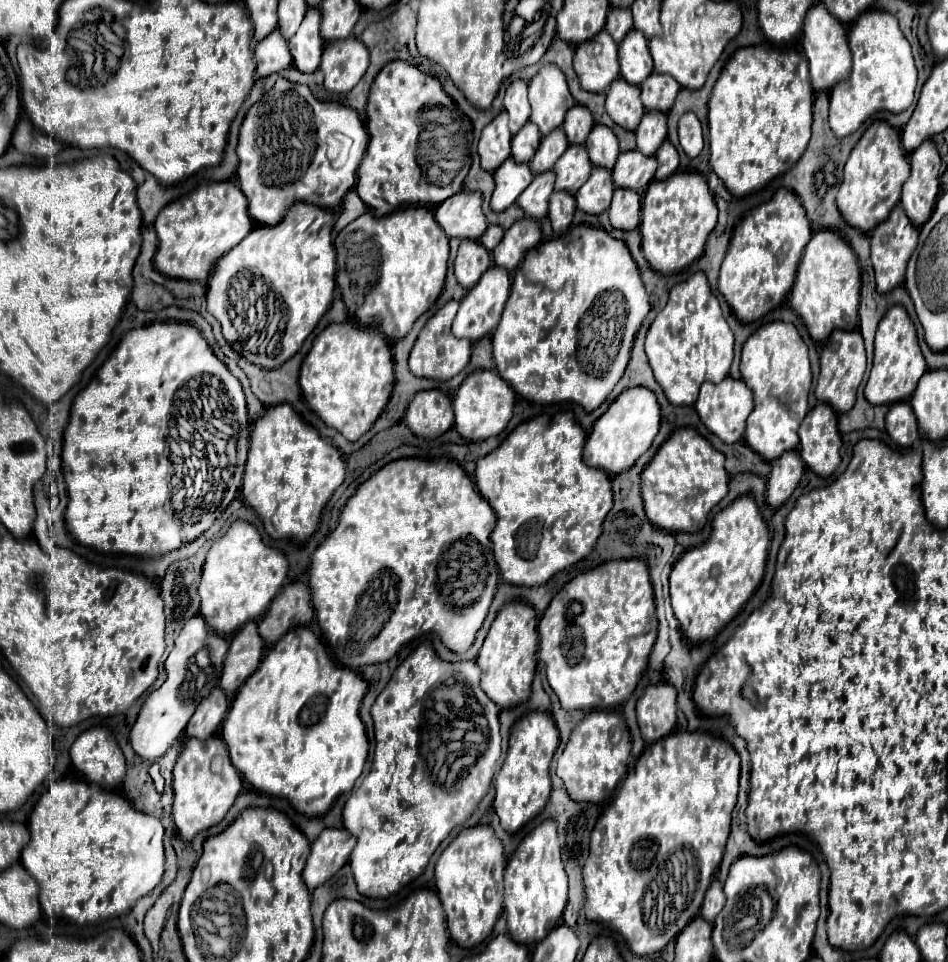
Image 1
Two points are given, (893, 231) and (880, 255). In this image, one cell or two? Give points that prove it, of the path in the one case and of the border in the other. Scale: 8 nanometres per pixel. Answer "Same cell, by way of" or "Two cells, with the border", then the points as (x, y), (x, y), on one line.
Same cell, by way of (878, 238)

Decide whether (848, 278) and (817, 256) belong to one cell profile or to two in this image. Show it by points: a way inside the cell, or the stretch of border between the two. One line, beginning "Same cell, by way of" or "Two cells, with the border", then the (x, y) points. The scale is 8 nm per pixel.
Same cell, by way of (838, 275)

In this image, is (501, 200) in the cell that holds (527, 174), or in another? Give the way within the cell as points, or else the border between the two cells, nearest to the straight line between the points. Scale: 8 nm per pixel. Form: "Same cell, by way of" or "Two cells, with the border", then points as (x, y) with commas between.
Same cell, by way of (517, 174)

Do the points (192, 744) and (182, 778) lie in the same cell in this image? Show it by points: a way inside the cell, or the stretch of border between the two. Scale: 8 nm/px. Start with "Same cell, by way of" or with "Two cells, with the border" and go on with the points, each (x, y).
Same cell, by way of (178, 771)

